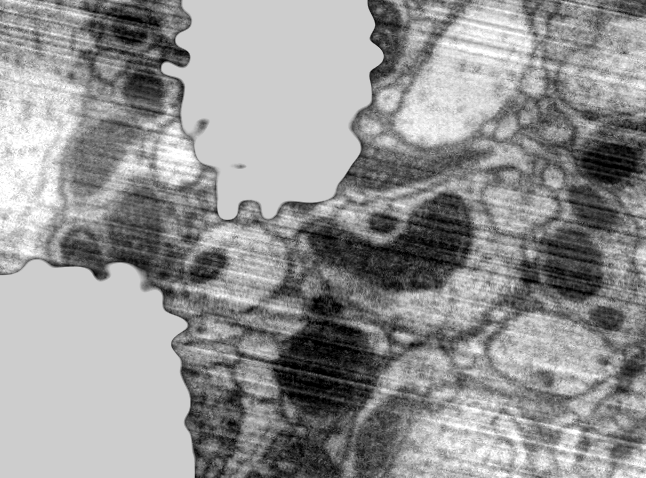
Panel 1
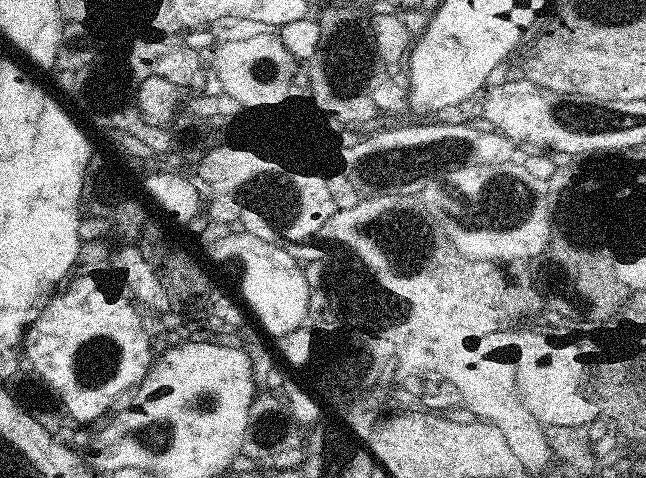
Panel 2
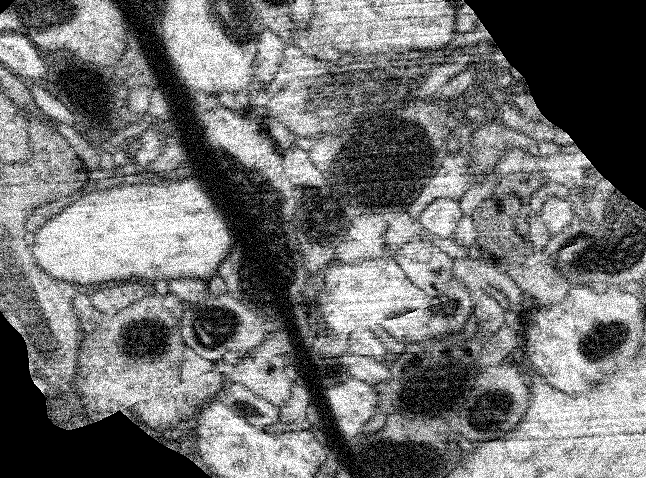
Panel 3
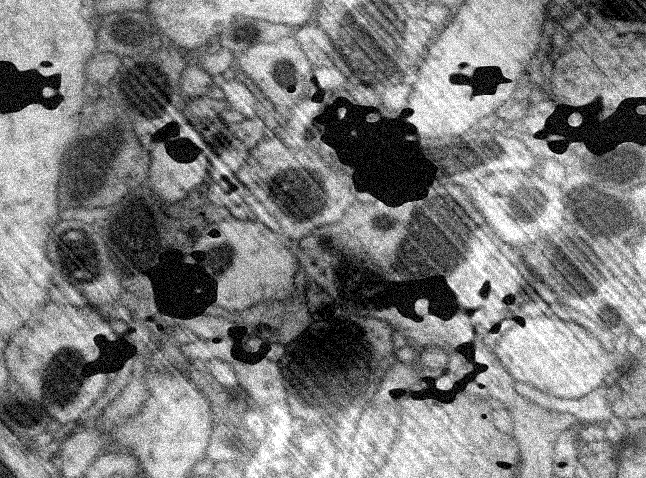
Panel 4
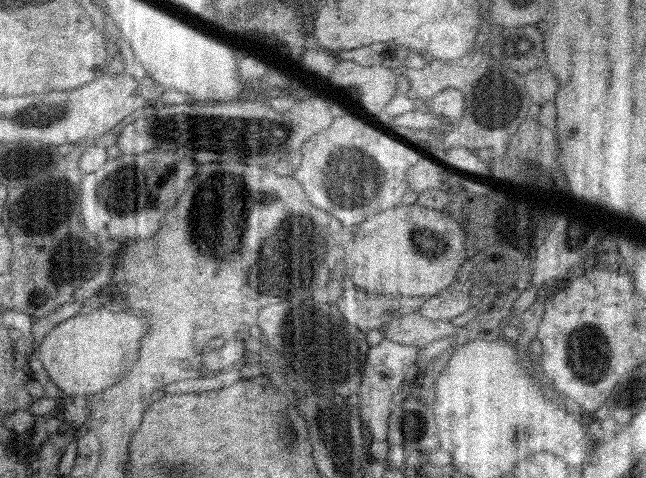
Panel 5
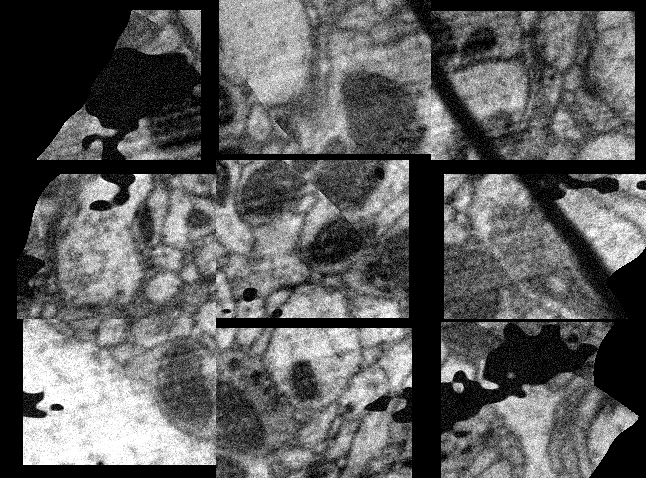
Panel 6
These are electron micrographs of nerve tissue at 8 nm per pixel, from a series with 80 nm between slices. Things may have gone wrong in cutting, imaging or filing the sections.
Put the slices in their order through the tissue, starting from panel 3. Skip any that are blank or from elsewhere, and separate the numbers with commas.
3, 6, 1, 4, 5, 2

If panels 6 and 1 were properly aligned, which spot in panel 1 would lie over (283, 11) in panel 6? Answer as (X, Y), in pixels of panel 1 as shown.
(477, 107)

